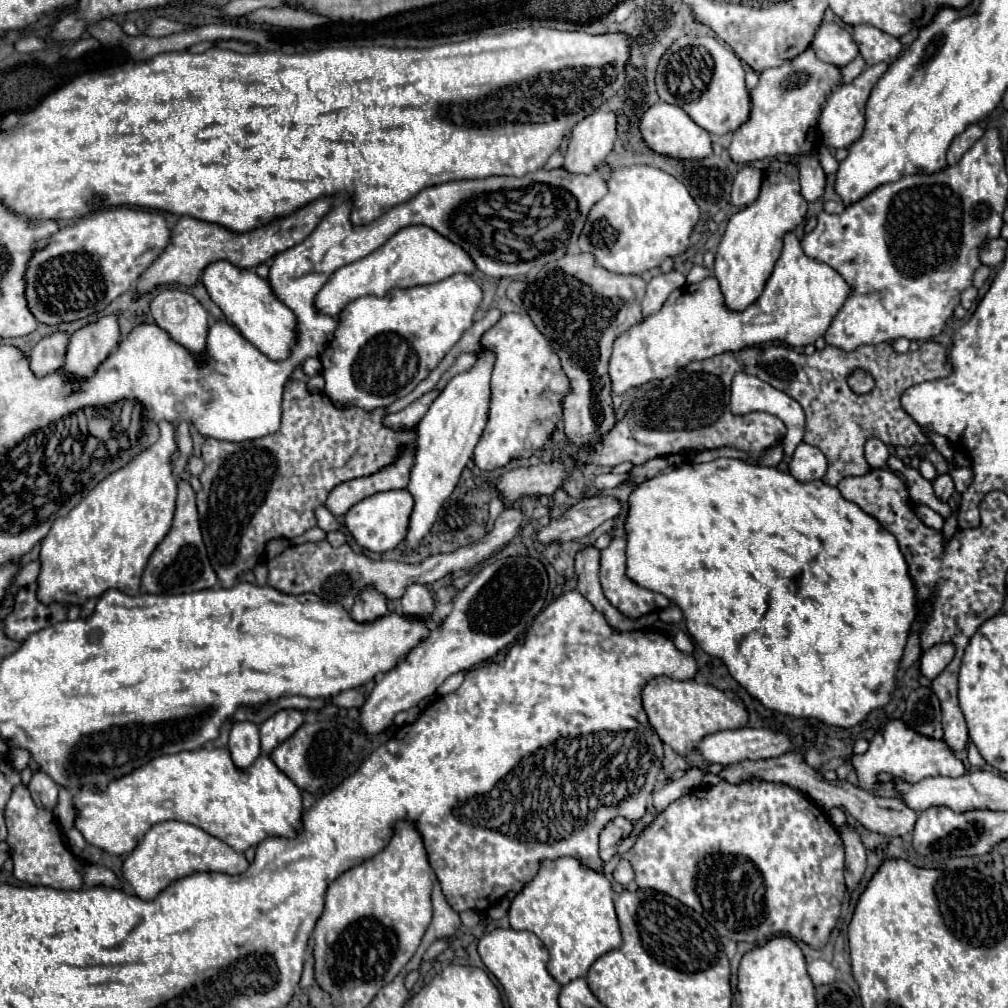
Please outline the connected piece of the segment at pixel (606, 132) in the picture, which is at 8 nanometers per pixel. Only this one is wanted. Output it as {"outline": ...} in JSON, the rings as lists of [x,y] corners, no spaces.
{"outline":[[[596,111],[572,127],[564,169],[570,173],[590,173],[602,163],[616,141],[616,113]]]}

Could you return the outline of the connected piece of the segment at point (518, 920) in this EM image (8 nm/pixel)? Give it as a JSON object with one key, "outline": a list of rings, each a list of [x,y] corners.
{"outline":[[[574,857],[540,861],[536,877],[514,897],[508,917],[512,929],[532,931],[548,949],[548,973],[566,985],[572,979],[586,977],[588,967],[604,953],[622,945],[618,919],[614,913],[612,883],[604,873],[588,869]]]}

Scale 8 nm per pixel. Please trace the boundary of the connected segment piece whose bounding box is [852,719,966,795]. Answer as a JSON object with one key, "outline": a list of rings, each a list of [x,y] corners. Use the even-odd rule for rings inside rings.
{"outline":[[[892,719],[882,731],[878,731],[872,737],[866,753],[852,757],[852,765],[856,769],[860,789],[876,795],[886,795],[886,783],[878,779],[880,773],[890,773],[900,781],[908,783],[920,783],[926,777],[938,777],[938,775],[960,777],[966,771],[962,761],[956,759],[956,755],[952,753],[952,749],[948,749],[944,741],[936,741],[932,737],[920,737],[920,733],[912,733],[912,729],[908,729],[908,725],[904,725],[904,721],[900,719]]]}

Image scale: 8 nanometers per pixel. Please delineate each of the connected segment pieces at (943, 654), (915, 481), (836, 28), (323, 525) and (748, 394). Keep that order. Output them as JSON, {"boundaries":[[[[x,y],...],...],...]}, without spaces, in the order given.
{"boundaries":[[[[950,643],[930,647],[920,657],[922,675],[928,679],[936,679],[940,675],[940,671],[952,661],[952,657],[954,657],[954,645],[950,645]]],[[[890,457],[888,459],[888,465],[892,471],[900,471],[906,475],[908,479],[908,485],[910,485],[910,497],[914,503],[922,503],[922,505],[928,505],[930,509],[934,509],[936,513],[940,513],[944,519],[950,515],[950,507],[948,503],[940,501],[936,495],[934,495],[934,489],[932,489],[932,483],[926,481],[918,471],[914,469],[908,469],[902,465],[902,461],[898,457]]],[[[826,21],[818,25],[810,47],[814,49],[818,59],[838,67],[846,67],[858,55],[858,47],[852,41],[850,31],[846,31],[836,23],[826,23]]],[[[318,507],[318,509],[316,509],[316,519],[318,519],[318,527],[320,527],[322,531],[326,531],[326,533],[340,529],[338,519],[336,519],[326,507]]],[[[738,373],[732,381],[732,411],[738,413],[738,415],[744,415],[744,413],[750,413],[754,411],[754,407],[760,407],[760,411],[766,411],[766,413],[772,413],[776,417],[780,417],[786,425],[786,437],[784,437],[784,455],[792,455],[796,445],[804,439],[804,429],[806,429],[806,415],[804,415],[804,409],[800,407],[798,401],[794,401],[792,397],[788,397],[786,393],[780,393],[780,389],[772,389],[772,385],[760,381],[758,377],[752,377],[752,375],[746,375],[746,373]]]]}

